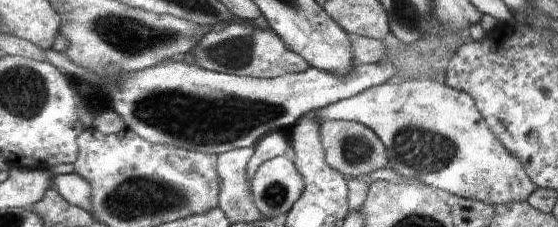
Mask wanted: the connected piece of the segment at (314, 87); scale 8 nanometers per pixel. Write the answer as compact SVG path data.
M50 48L44 49L43 56L44 61L66 76L78 76L92 84L96 82L100 88L104 86L111 97L111 110L120 116L127 131L144 141L214 156L233 149L255 147L269 133L289 132L308 112L348 99L373 85L398 79L397 69L389 59L380 63L356 63L344 77L309 67L305 72L276 79L218 73L176 59L126 73L121 83L106 86L98 75L78 67L65 53Z

